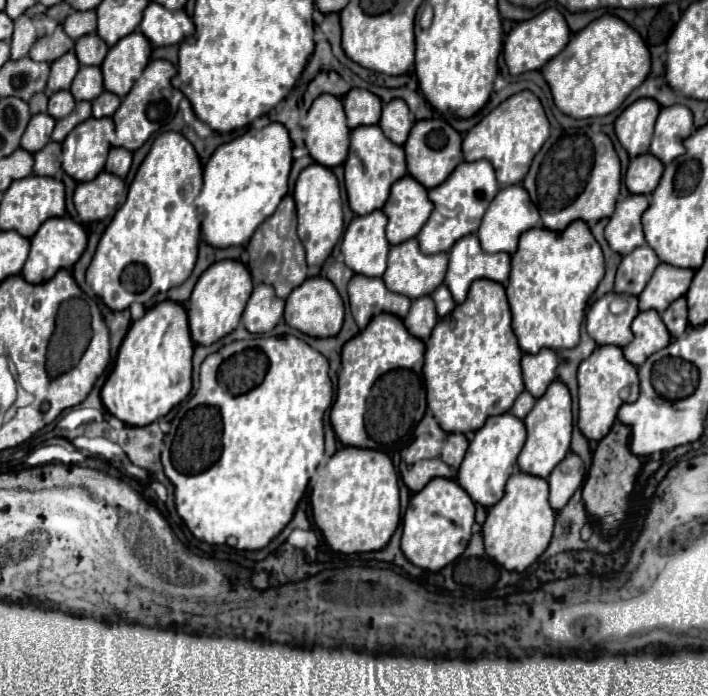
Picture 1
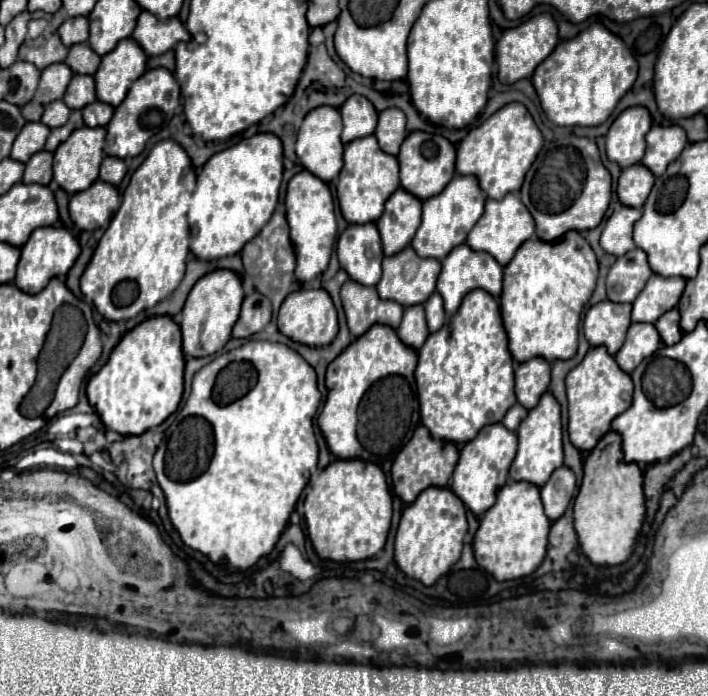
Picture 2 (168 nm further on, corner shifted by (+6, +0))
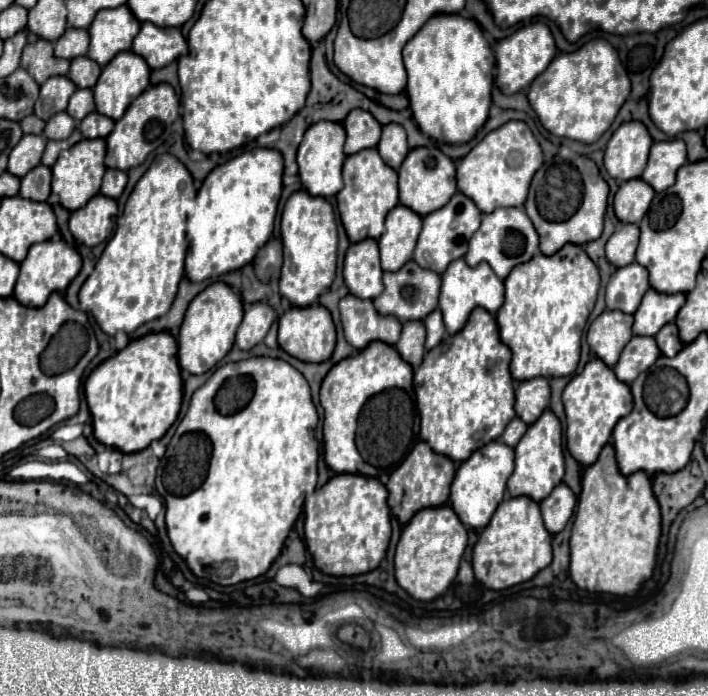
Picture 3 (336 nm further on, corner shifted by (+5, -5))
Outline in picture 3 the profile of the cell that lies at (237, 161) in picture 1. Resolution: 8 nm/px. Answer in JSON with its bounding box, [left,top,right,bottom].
[185,149,283,281]

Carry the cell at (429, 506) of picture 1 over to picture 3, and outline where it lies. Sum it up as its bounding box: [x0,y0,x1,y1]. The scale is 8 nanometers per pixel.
[395,505,467,601]

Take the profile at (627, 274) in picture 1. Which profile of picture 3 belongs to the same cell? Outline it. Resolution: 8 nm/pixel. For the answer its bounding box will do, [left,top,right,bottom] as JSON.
[607,263,649,313]

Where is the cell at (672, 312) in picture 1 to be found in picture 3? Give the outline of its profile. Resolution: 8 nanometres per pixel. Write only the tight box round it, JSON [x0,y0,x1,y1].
[655,323,683,357]

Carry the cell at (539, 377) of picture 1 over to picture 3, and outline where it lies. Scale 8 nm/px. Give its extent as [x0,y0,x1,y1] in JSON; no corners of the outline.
[515,377,549,425]

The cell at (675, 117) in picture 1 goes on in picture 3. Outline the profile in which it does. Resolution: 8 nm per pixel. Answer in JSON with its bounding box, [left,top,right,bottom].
[641,139,687,191]

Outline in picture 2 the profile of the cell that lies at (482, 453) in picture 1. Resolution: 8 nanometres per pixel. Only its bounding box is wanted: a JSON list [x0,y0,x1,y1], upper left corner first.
[450,422,518,516]

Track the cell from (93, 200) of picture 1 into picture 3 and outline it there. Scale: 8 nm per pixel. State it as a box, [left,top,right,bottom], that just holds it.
[69,195,117,247]

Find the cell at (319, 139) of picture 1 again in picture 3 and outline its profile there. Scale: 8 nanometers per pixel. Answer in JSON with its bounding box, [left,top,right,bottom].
[297,121,345,197]

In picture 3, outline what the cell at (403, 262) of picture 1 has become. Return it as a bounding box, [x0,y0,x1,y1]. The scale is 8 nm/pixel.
[373,261,441,323]

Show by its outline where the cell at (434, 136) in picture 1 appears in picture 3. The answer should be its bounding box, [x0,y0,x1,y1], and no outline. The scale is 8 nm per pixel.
[399,147,457,217]

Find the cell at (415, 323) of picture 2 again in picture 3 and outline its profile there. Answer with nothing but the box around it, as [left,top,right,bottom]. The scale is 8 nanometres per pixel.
[395,321,425,369]

